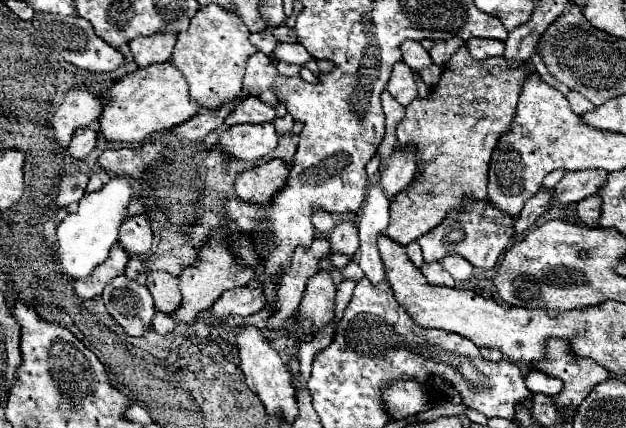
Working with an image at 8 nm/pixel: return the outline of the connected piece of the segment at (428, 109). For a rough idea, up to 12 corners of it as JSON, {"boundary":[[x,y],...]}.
{"boundary":[[462,45],[396,127],[416,177],[386,237],[408,245],[486,199],[530,63]]}

